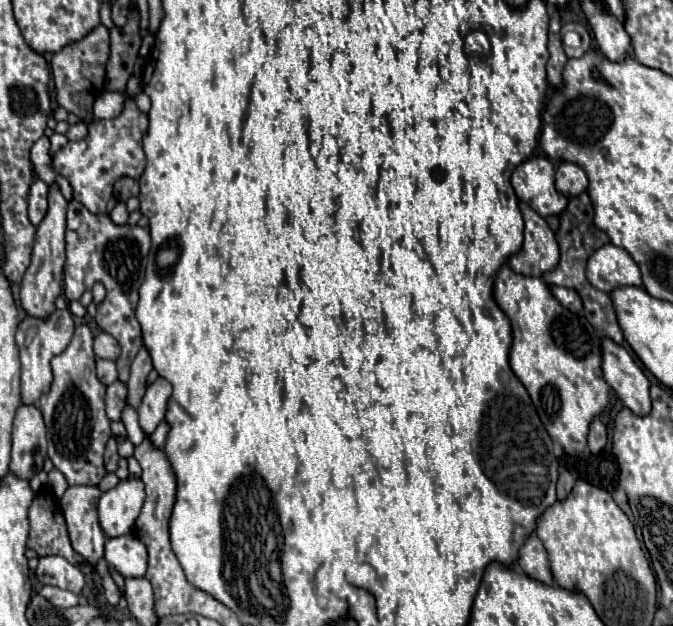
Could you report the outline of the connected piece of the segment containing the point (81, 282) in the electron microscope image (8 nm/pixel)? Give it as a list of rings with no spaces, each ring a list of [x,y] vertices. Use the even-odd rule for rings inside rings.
[[[68,203],[68,229],[66,229],[66,265],[64,265],[64,295],[71,301],[79,300],[83,292],[92,289],[94,283],[102,283],[106,287],[106,299],[98,307],[98,327],[112,337],[122,347],[122,355],[116,361],[120,381],[128,381],[128,367],[134,361],[138,349],[142,347],[142,331],[136,321],[136,303],[138,289],[144,281],[144,267],[150,251],[150,235],[146,229],[138,225],[116,225],[110,215],[100,213],[92,215],[82,203]],[[86,237],[86,241],[80,241]]]

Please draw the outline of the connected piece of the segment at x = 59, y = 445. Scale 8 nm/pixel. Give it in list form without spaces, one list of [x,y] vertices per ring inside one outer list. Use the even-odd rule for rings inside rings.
[[[78,325],[68,347],[52,359],[52,385],[38,401],[46,423],[48,457],[54,467],[64,473],[68,485],[100,483],[106,475],[104,449],[112,437],[110,419],[106,415],[106,385],[96,377],[96,355],[92,351],[92,331]]]

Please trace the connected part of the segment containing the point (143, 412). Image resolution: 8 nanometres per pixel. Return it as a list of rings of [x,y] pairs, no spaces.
[[[158,377],[146,391],[142,405],[138,409],[140,415],[140,427],[146,435],[154,433],[154,429],[158,427],[158,423],[164,419],[166,409],[168,409],[168,399],[172,393],[172,385],[164,379]]]

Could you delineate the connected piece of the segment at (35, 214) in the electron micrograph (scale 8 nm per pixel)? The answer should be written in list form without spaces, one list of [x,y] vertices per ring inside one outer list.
[[[36,179],[28,193],[28,219],[34,227],[40,225],[48,209],[48,185],[42,179]]]

